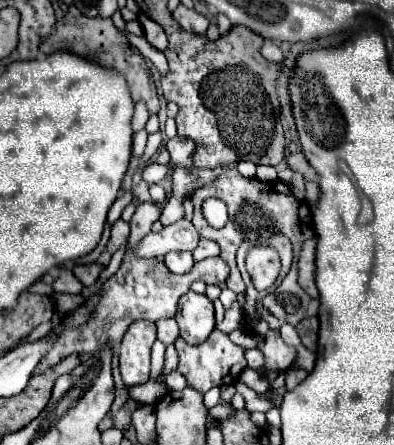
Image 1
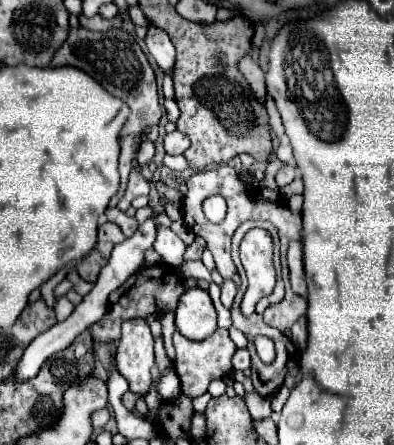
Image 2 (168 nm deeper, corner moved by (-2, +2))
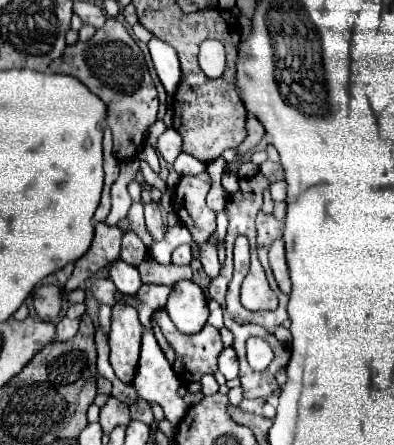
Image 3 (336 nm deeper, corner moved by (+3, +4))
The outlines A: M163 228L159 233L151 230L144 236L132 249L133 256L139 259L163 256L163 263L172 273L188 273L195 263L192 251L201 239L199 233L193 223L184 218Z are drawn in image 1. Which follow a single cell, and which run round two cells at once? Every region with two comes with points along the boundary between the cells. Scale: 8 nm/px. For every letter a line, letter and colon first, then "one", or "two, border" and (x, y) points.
A: two, border (191, 252), (187, 250), (171, 250), (162, 255)

